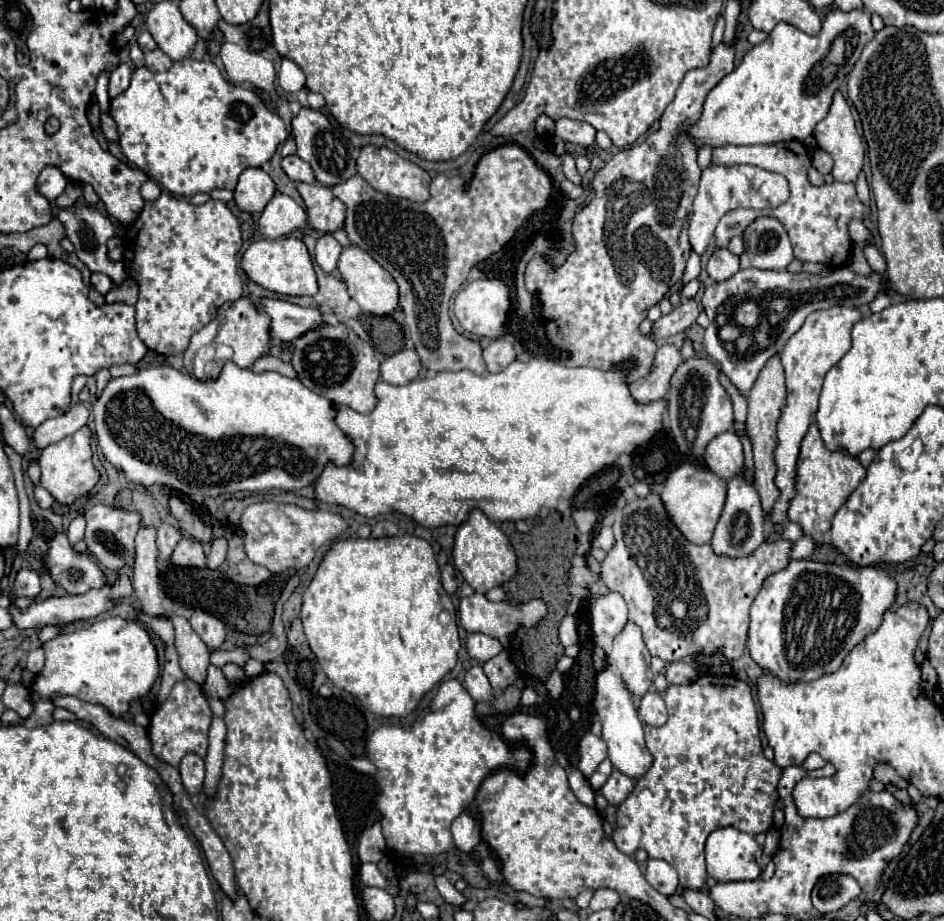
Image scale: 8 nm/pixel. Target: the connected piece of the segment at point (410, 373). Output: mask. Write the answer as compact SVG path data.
M401 350L381 364L381 378L389 384L409 384L421 372L421 360L415 350Z

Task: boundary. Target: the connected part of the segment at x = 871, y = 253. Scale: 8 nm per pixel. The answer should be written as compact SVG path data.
M871 244L871 246L867 246L867 248L863 250L863 254L865 254L865 258L867 258L871 270L877 272L877 274L883 278L883 272L885 272L885 258L879 254L879 250Z

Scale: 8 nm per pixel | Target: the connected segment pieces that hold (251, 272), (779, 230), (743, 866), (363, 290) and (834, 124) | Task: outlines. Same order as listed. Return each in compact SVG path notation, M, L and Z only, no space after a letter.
M281 238L281 240L259 240L253 242L243 258L241 258L241 266L247 272L247 276L257 282L259 286L277 292L277 294L285 294L285 296L315 296L319 290L317 284L317 276L313 270L313 262L309 258L307 246L295 238Z
M757 218L743 234L745 252L741 268L785 270L793 260L793 250L783 224L777 218Z
M719 828L709 834L705 844L707 870L717 882L759 878L761 854L755 838L737 828Z
M357 246L343 248L341 258L339 258L339 272L341 272L341 276L349 288L349 296L361 306L363 312L373 314L373 316L391 316L397 310L397 306L399 306L397 282L365 250L361 250Z
M841 90L835 92L833 96L833 104L829 108L829 114L815 126L815 132L813 132L819 148L823 148L825 152L829 152L835 160L835 166L833 166L833 178L839 180L839 182L855 182L857 180L857 174L861 172L863 168L863 144L861 144L861 138L857 134L857 128L855 128L855 120L853 120L853 114L851 114L851 108L843 96Z

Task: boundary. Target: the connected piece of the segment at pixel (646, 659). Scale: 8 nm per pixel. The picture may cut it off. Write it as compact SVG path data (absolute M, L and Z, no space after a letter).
M629 622L625 630L613 640L613 650L609 654L609 660L617 664L617 670L627 690L635 698L641 698L648 691L648 686L651 686L653 680L649 668L651 656L643 644L641 630L633 622Z

